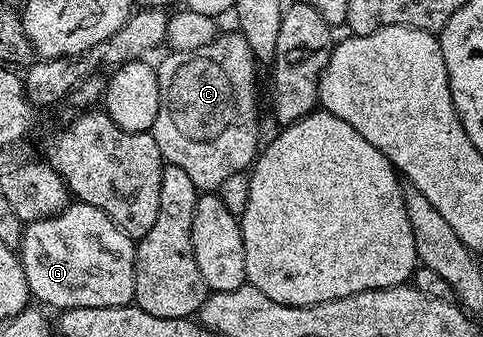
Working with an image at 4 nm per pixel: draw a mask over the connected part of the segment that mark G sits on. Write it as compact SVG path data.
M70 203L65 206L64 211L57 213L54 217L30 221L24 226L21 239L21 248L19 250L21 266L27 275L27 287L34 298L42 301L42 306L50 305L56 311L74 309L75 307L123 307L124 305L134 304L133 292L135 291L135 259L137 258L137 246L134 238L129 237L123 230L112 221L106 213L99 211L99 207L82 205L80 203Z

